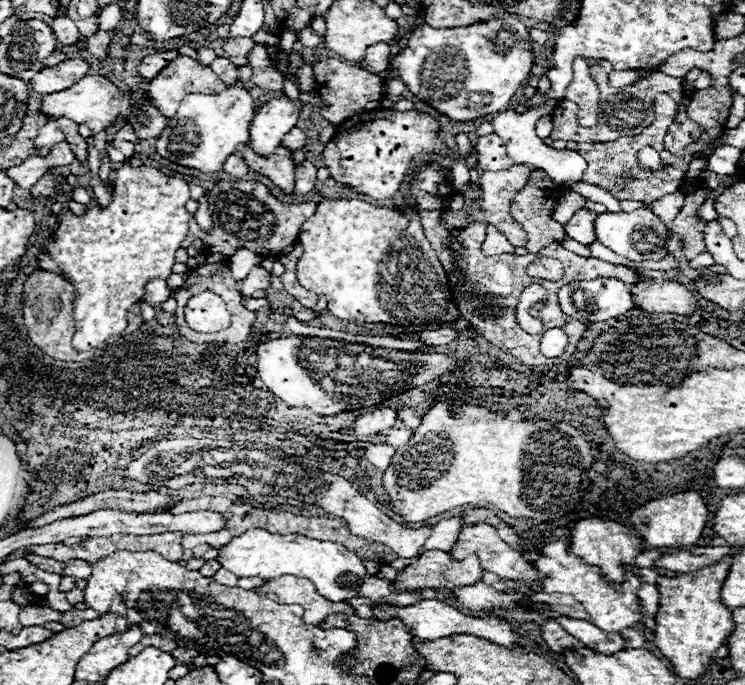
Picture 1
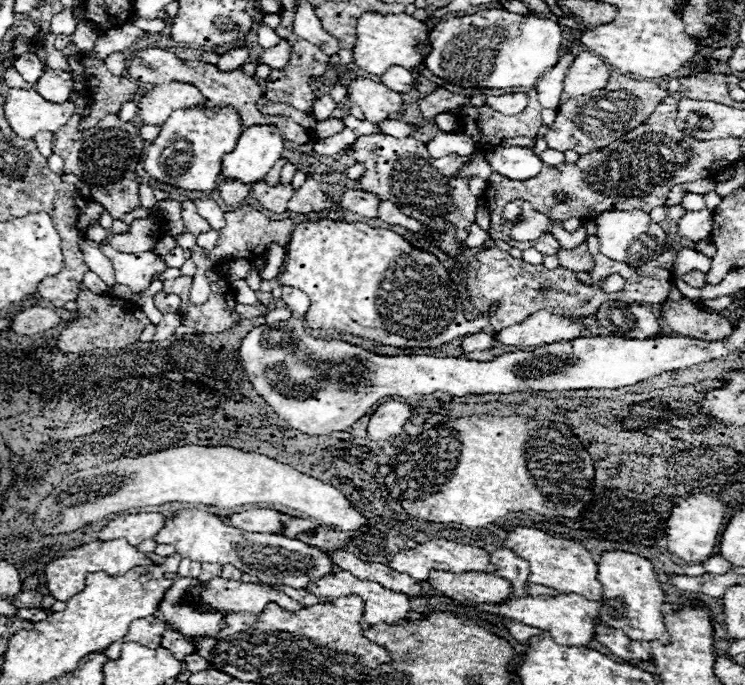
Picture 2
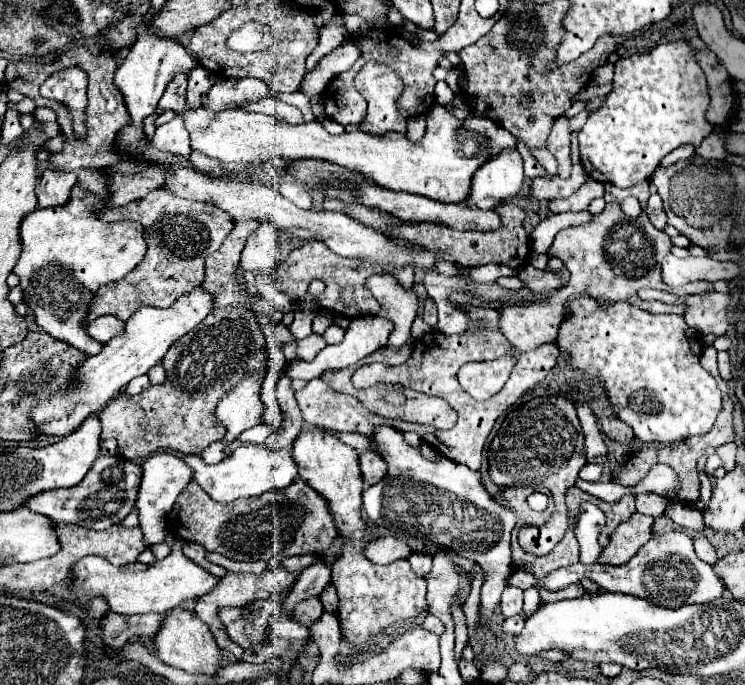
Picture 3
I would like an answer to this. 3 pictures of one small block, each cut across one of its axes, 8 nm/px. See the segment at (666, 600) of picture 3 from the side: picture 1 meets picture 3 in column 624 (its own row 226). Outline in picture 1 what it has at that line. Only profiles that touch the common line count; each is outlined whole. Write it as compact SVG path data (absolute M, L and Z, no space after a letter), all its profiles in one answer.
M580 208L574 212L574 216L564 224L564 232L568 238L580 242L582 246L590 246L592 242L597 240L594 230L594 220L596 214L586 210L586 208Z

